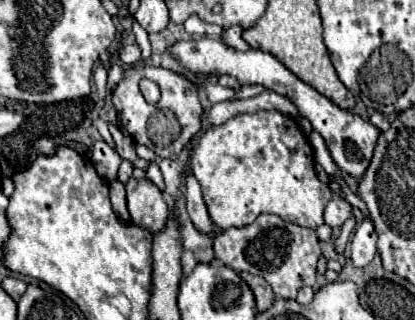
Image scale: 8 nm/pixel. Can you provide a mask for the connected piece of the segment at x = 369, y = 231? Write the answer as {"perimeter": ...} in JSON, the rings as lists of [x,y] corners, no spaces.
{"perimeter":[[[365,218],[361,224],[357,224],[351,236],[351,262],[355,268],[363,268],[373,260],[373,256],[377,254],[375,244],[377,244],[377,234],[373,222]]]}

